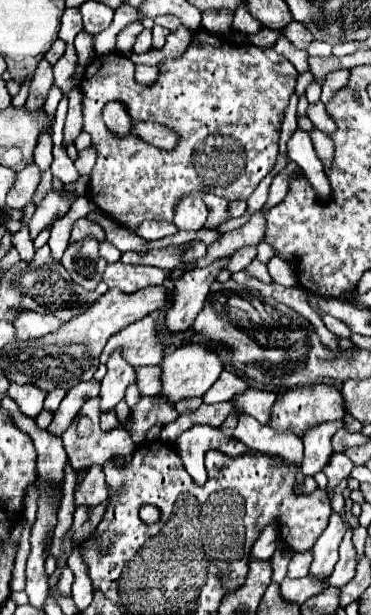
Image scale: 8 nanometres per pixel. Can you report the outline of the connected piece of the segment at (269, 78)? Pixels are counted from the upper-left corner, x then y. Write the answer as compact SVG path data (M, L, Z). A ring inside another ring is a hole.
M203 28L195 32L193 42L189 44L189 50L185 52L185 56L181 56L181 60L165 60L165 62L159 64L159 78L157 78L157 82L155 82L153 86L139 86L139 84L133 80L133 62L131 62L127 56L121 56L121 54L117 54L117 52L107 54L107 56L95 56L95 58L91 60L91 64L85 68L85 74L87 74L87 76L83 76L83 80L81 80L81 92L83 92L83 120L85 120L85 128L83 128L83 130L91 134L91 138L93 138L93 148L97 150L97 164L95 164L95 168L93 168L93 172L91 172L91 182L89 182L89 194L87 194L87 196L89 196L89 200L91 200L105 216L115 218L121 226L125 226L125 228L131 230L131 232L135 232L135 230L139 228L139 224L145 222L145 220L157 220L157 222L163 220L163 222L171 222L171 220L173 220L173 210L175 210L177 202L179 202L185 194L193 194L193 192L199 192L199 190L217 194L217 196L221 196L221 198L225 198L225 200L247 200L247 198L251 196L251 192L255 190L255 186L257 186L257 184L273 170L273 166L275 166L277 142L279 142L279 132L281 132L281 124L283 124L283 114L285 114L285 108L287 108L287 104L289 104L291 94L295 92L295 80L297 80L297 70L295 70L295 66L293 66L287 58L279 56L275 50L259 50L259 48L255 48L255 46L241 48L241 46L231 44L227 38L213 36L211 32L207 32L207 30L203 30ZM109 100L119 100L119 102L123 102L125 108L127 108L127 112L129 112L129 116L131 116L131 120L133 120L133 124L135 124L135 122L153 120L153 122L157 122L157 124L169 126L173 131L178 132L180 136L179 144L177 144L173 150L167 152L167 150L159 150L159 148L147 144L145 140L141 140L139 136L135 136L135 134L131 134L131 132L129 132L127 136L117 136L117 134L113 134L113 132L105 126L105 122L103 122L103 118L101 118L101 110L103 110L103 106L105 106Z

